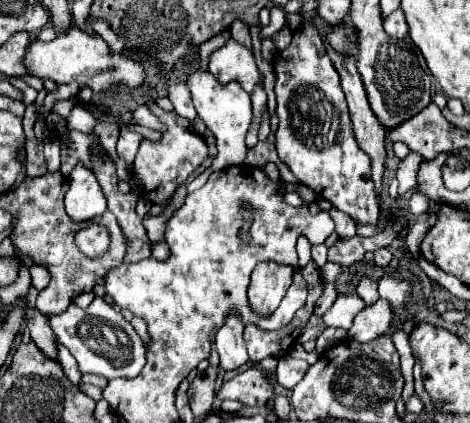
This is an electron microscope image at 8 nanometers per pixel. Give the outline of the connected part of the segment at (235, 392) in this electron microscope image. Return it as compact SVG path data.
M251 367L239 373L235 379L225 381L217 391L217 399L233 399L243 405L257 407L273 399L273 387L261 367Z

